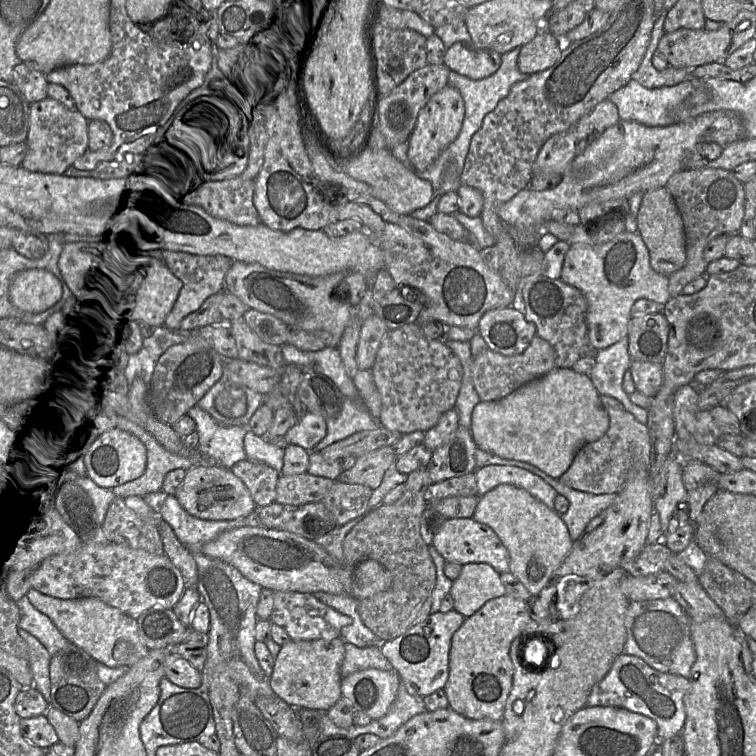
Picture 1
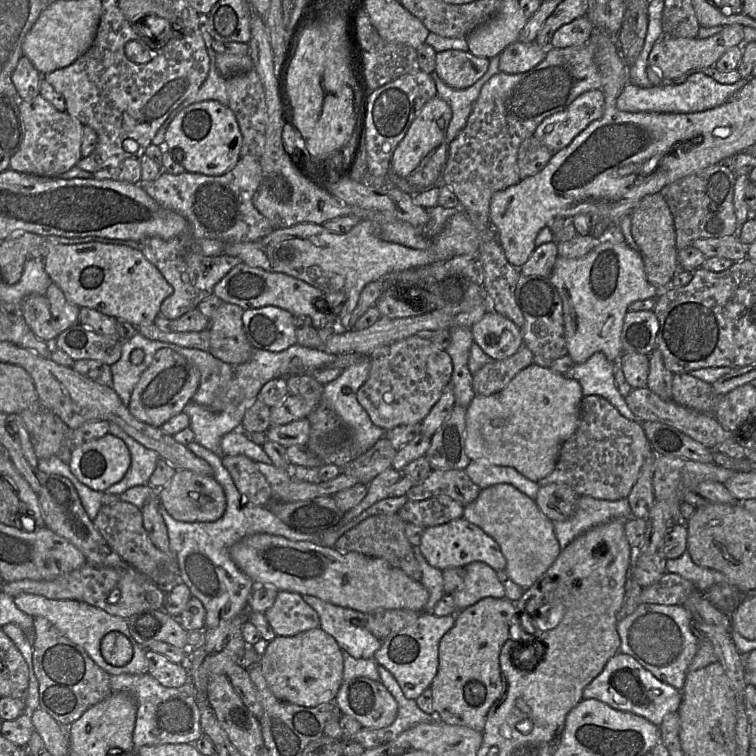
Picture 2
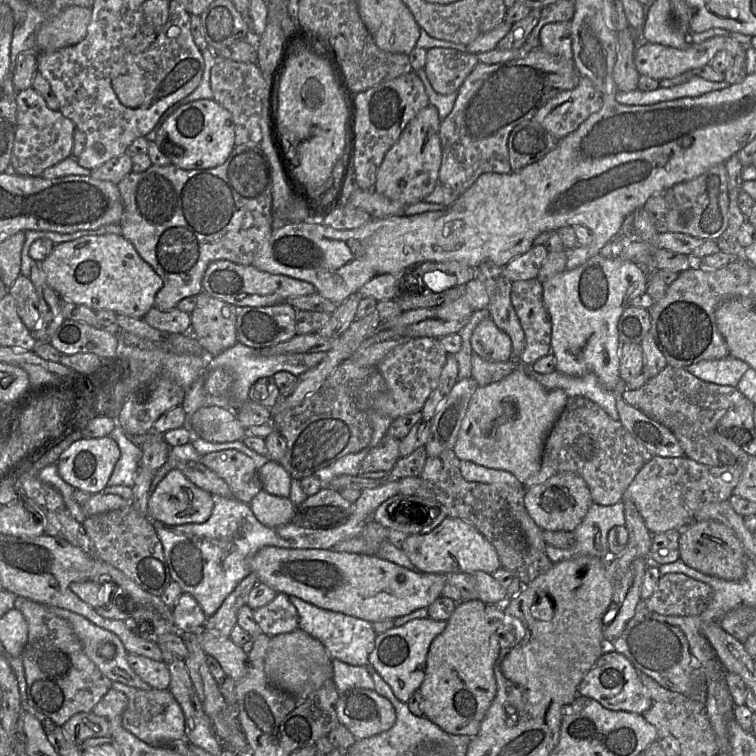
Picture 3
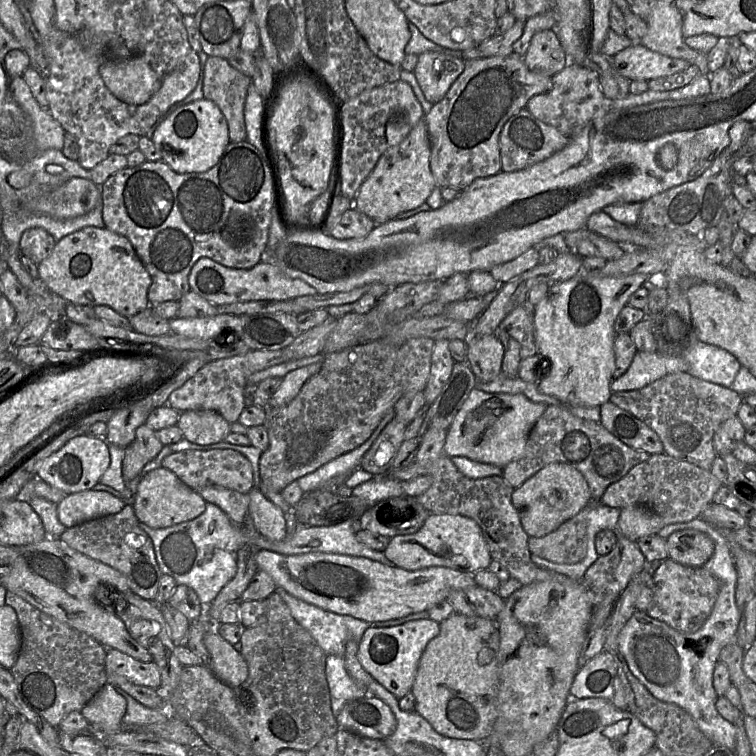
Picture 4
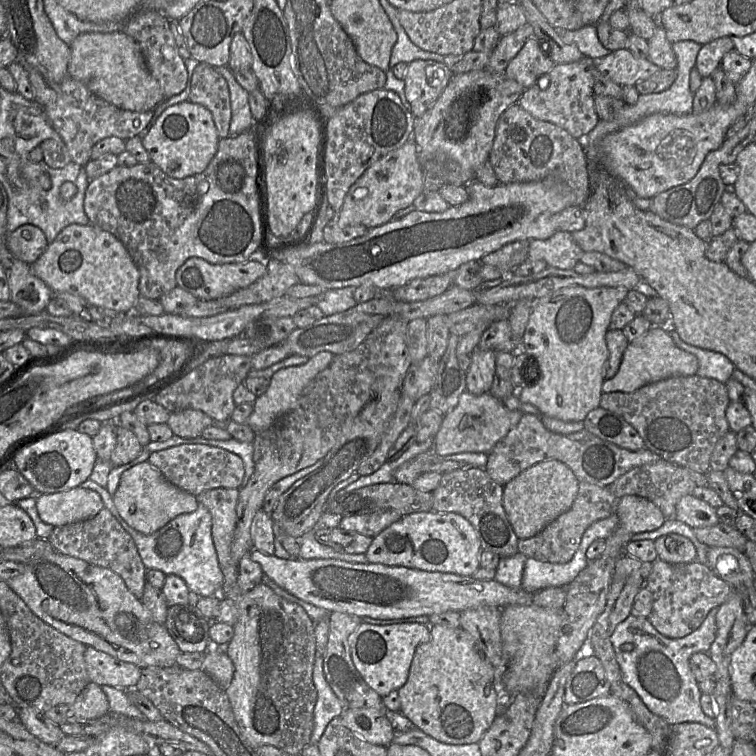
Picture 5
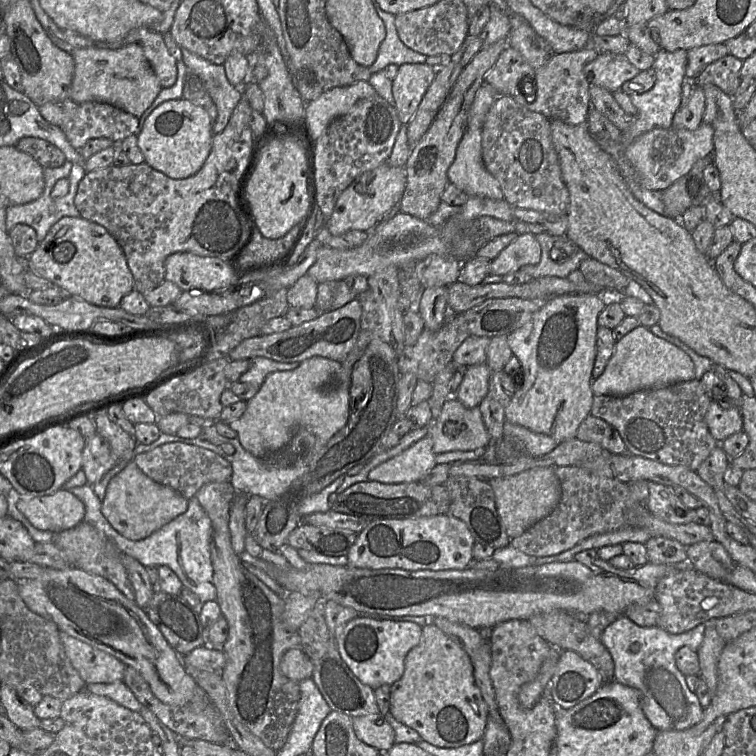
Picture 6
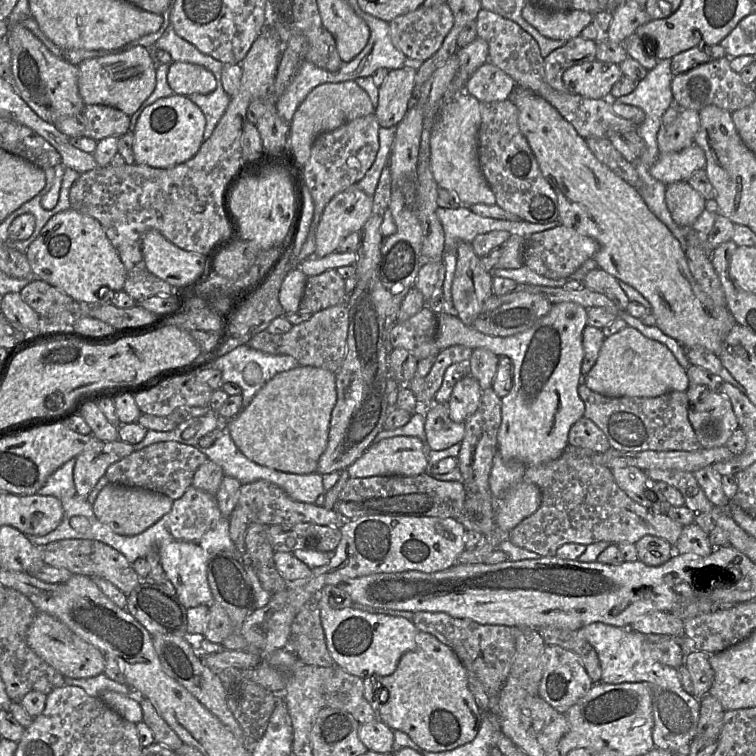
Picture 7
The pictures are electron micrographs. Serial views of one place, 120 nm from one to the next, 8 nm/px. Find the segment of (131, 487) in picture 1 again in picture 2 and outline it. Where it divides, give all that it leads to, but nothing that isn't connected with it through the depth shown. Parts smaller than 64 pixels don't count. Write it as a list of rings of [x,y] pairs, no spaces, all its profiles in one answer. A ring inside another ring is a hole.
[[[110,422],[109,433],[126,443],[131,455],[131,465],[122,480],[107,488],[105,492],[120,495],[131,487],[148,484],[160,458],[159,454],[129,436],[115,422]]]

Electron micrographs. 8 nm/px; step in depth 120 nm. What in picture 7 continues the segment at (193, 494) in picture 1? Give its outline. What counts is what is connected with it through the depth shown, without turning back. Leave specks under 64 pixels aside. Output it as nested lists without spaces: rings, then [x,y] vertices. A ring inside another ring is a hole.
[[[109,482],[99,492],[92,506],[95,516],[101,523],[117,534],[133,536],[142,533],[167,514],[172,508],[173,501],[162,493]]]

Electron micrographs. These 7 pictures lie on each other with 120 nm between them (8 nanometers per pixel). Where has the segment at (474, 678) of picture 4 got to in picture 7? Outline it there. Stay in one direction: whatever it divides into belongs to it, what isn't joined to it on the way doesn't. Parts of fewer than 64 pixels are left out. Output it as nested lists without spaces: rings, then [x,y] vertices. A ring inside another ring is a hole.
[[[419,631],[415,643],[414,650],[402,655],[391,675],[380,676],[386,695],[381,694],[377,718],[392,730],[406,733],[426,751],[449,751],[471,742],[483,712],[469,689],[469,672],[453,650],[435,636]]]

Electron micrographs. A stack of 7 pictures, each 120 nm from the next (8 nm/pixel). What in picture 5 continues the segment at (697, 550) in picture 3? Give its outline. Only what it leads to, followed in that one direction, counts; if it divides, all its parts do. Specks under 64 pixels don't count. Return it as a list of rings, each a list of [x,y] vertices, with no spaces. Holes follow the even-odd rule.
[[[668,534],[654,541],[658,559],[671,564],[686,564],[696,561],[697,550],[694,543],[679,534]]]

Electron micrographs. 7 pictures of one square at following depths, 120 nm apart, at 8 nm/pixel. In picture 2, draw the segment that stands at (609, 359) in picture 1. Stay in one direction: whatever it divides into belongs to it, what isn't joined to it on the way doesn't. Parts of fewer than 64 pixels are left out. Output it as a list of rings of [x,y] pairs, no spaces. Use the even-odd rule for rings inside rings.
[[[597,352],[593,354],[587,361],[582,364],[575,364],[571,369],[565,372],[563,375],[566,378],[577,380],[582,387],[582,393],[584,396],[598,395],[607,399],[613,406],[617,408],[622,416],[625,418],[640,423],[641,421],[633,412],[629,409],[626,398],[621,395],[617,385],[615,383],[615,363],[607,359],[605,354]]]

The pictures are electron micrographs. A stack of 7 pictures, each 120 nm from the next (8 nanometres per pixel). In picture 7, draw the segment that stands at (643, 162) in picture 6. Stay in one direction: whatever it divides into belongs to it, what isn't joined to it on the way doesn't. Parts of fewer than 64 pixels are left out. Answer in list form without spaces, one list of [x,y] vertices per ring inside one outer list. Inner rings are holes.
[[[692,144],[678,152],[659,155],[650,168],[650,174],[666,186],[679,181],[687,181],[697,170],[704,169],[706,157],[704,151]]]

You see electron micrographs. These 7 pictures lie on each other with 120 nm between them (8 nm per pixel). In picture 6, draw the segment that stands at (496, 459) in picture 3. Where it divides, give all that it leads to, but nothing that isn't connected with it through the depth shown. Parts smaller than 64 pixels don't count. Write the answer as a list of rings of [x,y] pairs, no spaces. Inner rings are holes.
[[[456,393],[445,400],[435,428],[433,447],[436,455],[457,450],[470,451],[484,449],[489,441],[490,435],[483,422],[479,406],[473,408],[465,407],[456,399]]]

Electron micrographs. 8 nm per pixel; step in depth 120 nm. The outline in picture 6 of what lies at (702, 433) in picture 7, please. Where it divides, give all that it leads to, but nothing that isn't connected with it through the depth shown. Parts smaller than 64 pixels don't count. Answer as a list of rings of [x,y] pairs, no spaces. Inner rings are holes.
[[[728,396],[725,399],[713,399],[705,415],[709,432],[721,444],[734,433],[743,430],[740,409]]]

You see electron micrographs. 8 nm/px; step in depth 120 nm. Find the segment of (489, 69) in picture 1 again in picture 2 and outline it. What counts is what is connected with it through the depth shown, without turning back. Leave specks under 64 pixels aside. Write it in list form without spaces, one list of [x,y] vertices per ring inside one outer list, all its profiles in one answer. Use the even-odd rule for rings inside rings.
[[[446,50],[436,53],[435,73],[449,87],[465,89],[476,83],[487,72],[490,59],[473,55],[469,51]]]

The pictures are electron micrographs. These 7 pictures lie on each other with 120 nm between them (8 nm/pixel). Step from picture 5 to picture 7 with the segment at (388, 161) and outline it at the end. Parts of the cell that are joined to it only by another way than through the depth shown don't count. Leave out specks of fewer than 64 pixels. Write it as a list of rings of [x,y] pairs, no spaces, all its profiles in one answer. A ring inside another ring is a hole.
[[[351,185],[336,194],[326,205],[315,233],[314,257],[336,251],[340,242],[353,232],[361,232],[369,219],[373,197]]]

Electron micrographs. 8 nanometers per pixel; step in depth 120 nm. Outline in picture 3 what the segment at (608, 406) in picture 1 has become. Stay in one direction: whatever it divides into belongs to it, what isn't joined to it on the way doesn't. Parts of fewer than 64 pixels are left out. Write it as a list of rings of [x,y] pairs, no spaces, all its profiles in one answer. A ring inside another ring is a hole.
[[[584,397],[568,398],[561,415],[548,434],[540,470],[524,483],[528,488],[544,483],[560,472],[574,472],[586,482],[594,503],[614,505],[623,495],[640,469],[653,455],[598,404]]]

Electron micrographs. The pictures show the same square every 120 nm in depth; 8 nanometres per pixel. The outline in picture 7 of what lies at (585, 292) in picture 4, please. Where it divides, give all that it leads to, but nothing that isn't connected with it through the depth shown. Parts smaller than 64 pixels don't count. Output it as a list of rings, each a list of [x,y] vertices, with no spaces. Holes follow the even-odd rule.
[[[573,302],[552,303],[547,315],[530,329],[507,337],[497,337],[478,332],[466,326],[454,315],[437,314],[436,345],[440,350],[454,345],[472,349],[484,348],[497,356],[507,356],[513,363],[513,386],[508,395],[501,398],[502,421],[497,434],[497,446],[503,461],[519,461],[526,466],[538,466],[558,459],[568,444],[572,425],[584,417],[585,404],[578,394],[578,386],[584,382],[581,366],[584,358],[583,330],[587,326],[587,309]]]

